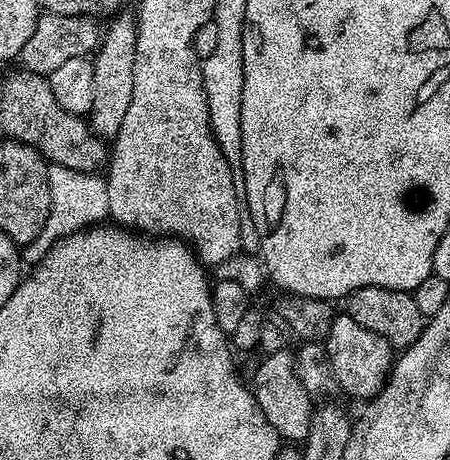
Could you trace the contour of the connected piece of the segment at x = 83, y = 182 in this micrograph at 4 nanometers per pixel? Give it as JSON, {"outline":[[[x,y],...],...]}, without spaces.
{"outline":[[[51,164],[48,171],[48,191],[50,192],[48,219],[44,219],[40,235],[36,235],[36,239],[32,239],[32,243],[28,243],[21,250],[22,263],[26,267],[40,264],[58,241],[72,236],[73,233],[81,233],[83,229],[97,226],[108,217],[108,187],[101,172],[72,170],[70,167]]]}

